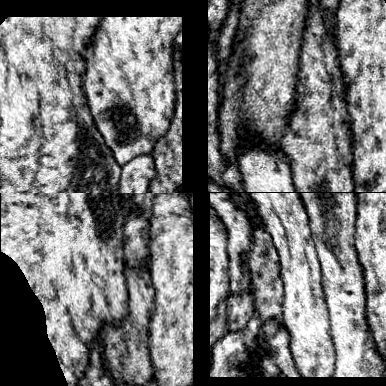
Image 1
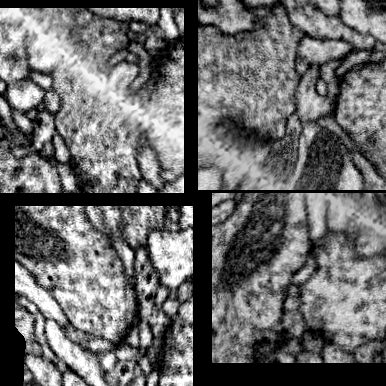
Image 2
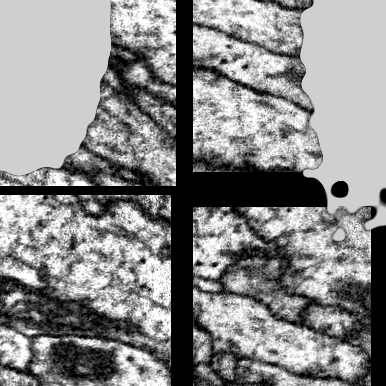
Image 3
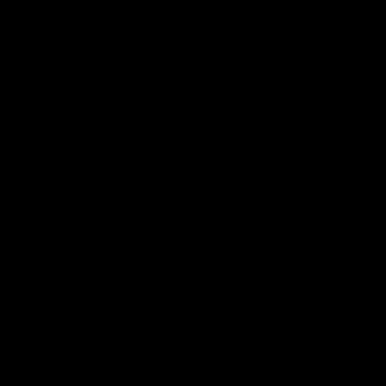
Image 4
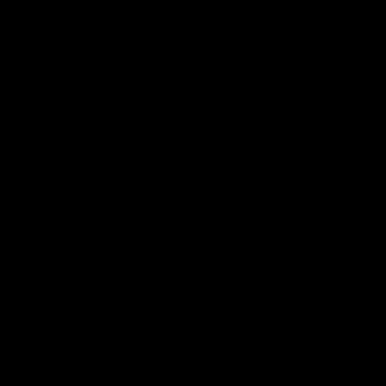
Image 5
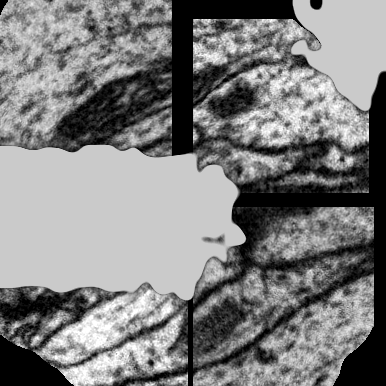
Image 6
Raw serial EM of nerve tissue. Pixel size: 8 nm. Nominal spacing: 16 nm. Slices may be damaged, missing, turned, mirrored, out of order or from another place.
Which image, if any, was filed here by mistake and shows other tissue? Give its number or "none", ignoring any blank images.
2

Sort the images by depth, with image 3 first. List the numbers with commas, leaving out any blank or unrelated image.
3, 1, 6

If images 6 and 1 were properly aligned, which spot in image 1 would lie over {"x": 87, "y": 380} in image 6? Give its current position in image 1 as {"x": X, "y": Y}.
{"x": 354, "y": 356}

